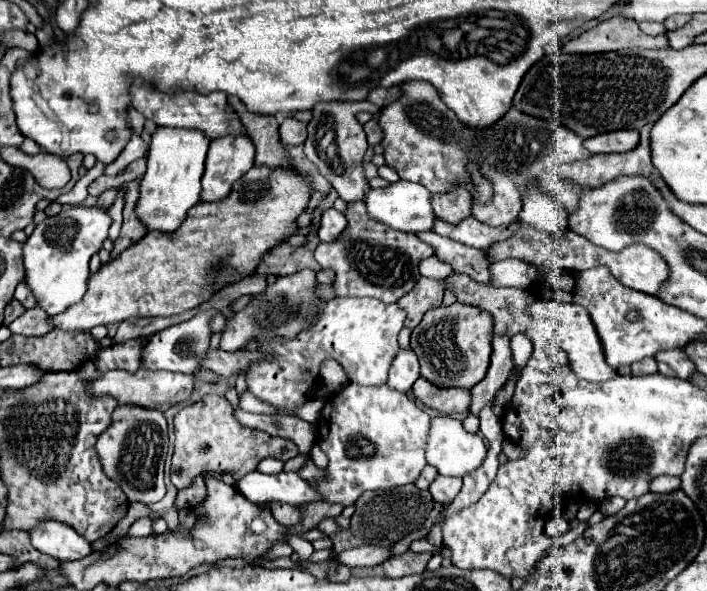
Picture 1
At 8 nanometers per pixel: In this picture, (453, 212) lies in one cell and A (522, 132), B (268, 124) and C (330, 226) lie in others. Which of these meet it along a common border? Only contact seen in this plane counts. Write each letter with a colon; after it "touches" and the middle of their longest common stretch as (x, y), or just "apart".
A: touches (463, 188)
B: apart
C: apart

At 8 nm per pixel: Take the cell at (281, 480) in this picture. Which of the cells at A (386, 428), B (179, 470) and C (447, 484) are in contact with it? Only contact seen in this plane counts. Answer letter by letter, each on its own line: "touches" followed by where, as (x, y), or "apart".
A: touches (318, 491)
B: touches (245, 475)
C: apart

